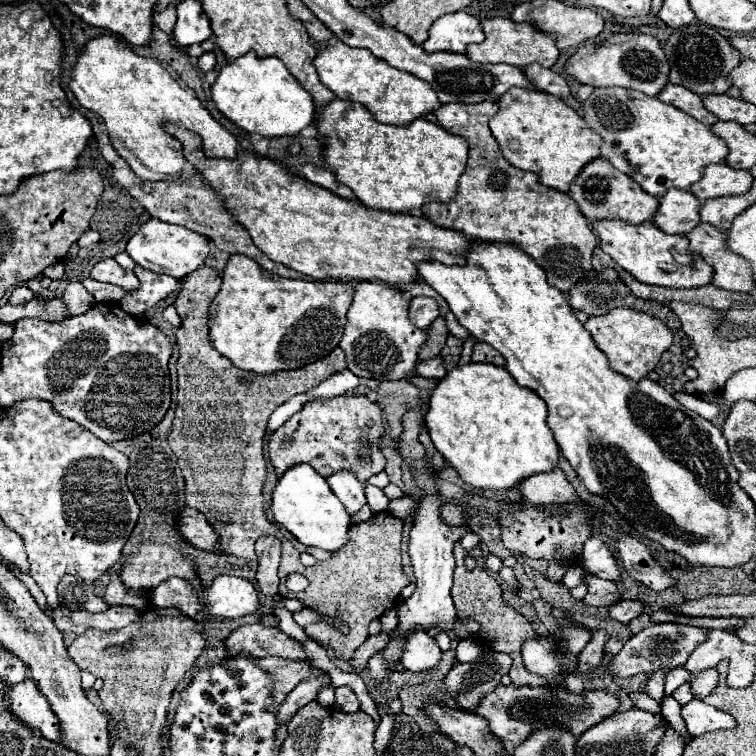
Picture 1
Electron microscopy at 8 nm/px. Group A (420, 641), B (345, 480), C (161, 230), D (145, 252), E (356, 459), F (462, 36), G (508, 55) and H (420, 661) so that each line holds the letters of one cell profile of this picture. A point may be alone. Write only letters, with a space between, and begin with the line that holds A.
A H
B
C D
E
F
G

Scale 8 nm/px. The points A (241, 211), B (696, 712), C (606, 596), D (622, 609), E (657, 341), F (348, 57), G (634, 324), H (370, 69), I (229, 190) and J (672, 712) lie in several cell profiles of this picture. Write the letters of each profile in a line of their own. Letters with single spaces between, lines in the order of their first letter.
A I
B
C
D
E G
F H
J

